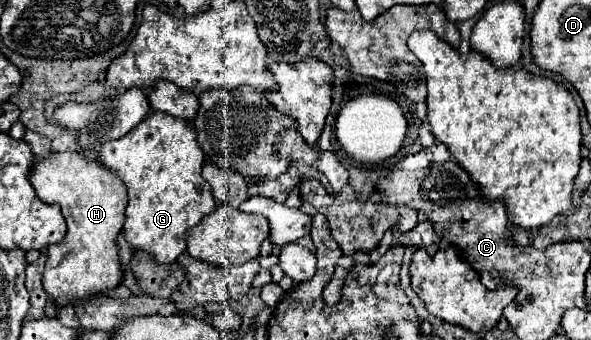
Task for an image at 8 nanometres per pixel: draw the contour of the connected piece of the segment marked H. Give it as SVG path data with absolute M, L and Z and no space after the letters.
M59 152L39 160L29 180L43 202L61 206L67 220L67 236L47 248L43 290L51 302L55 306L81 306L117 288L121 284L117 236L125 222L125 184L109 168L87 160L79 152Z

